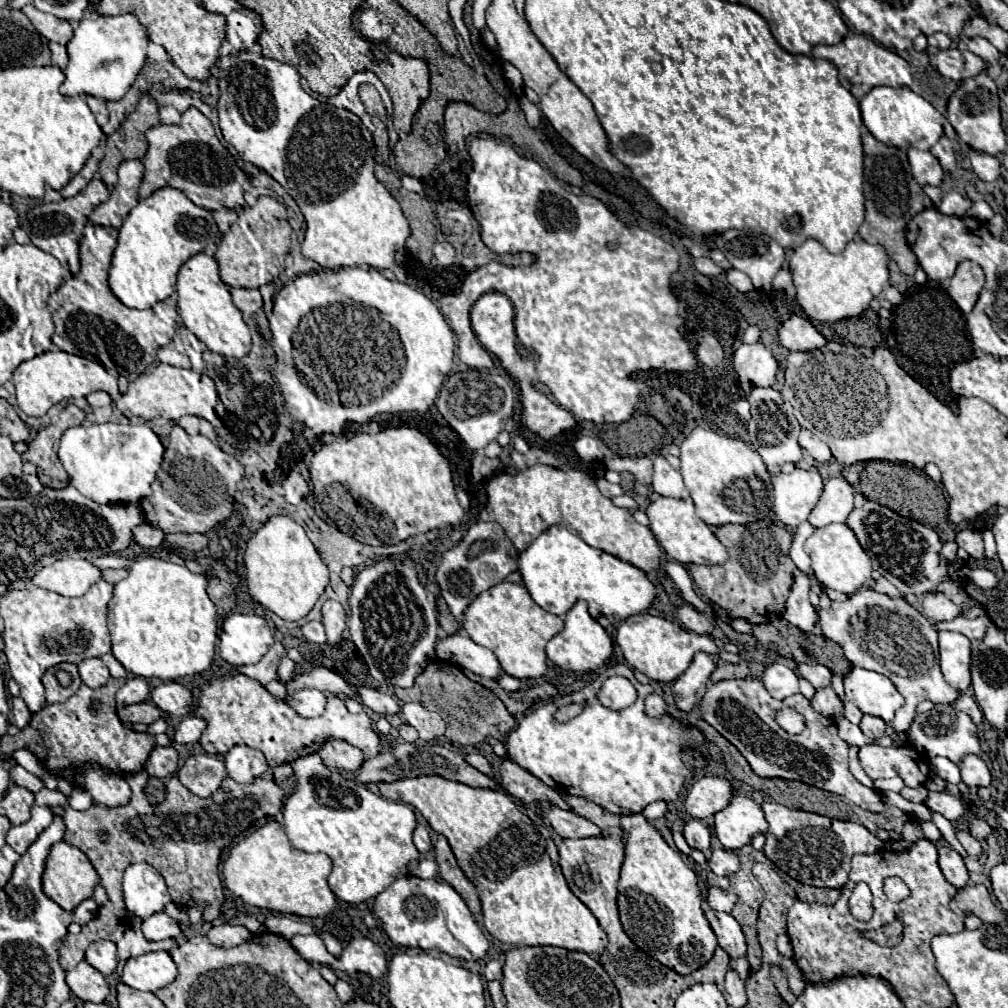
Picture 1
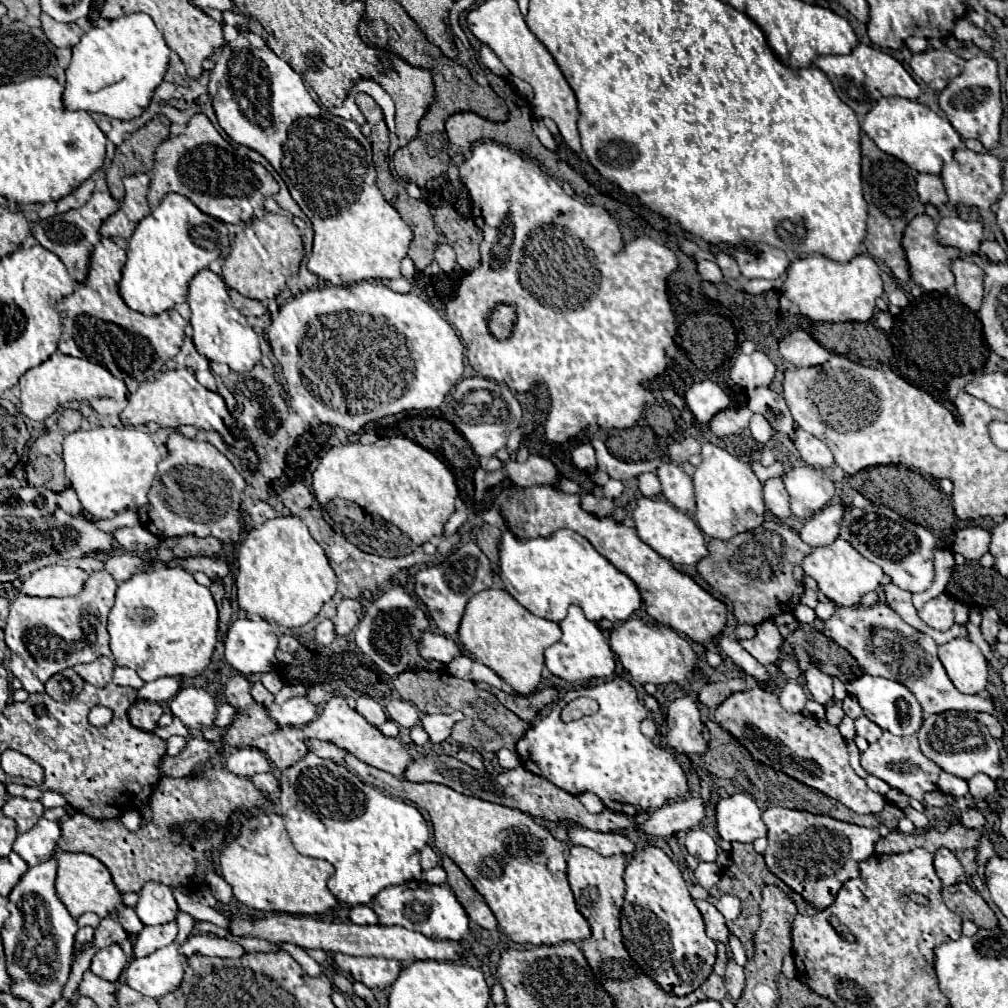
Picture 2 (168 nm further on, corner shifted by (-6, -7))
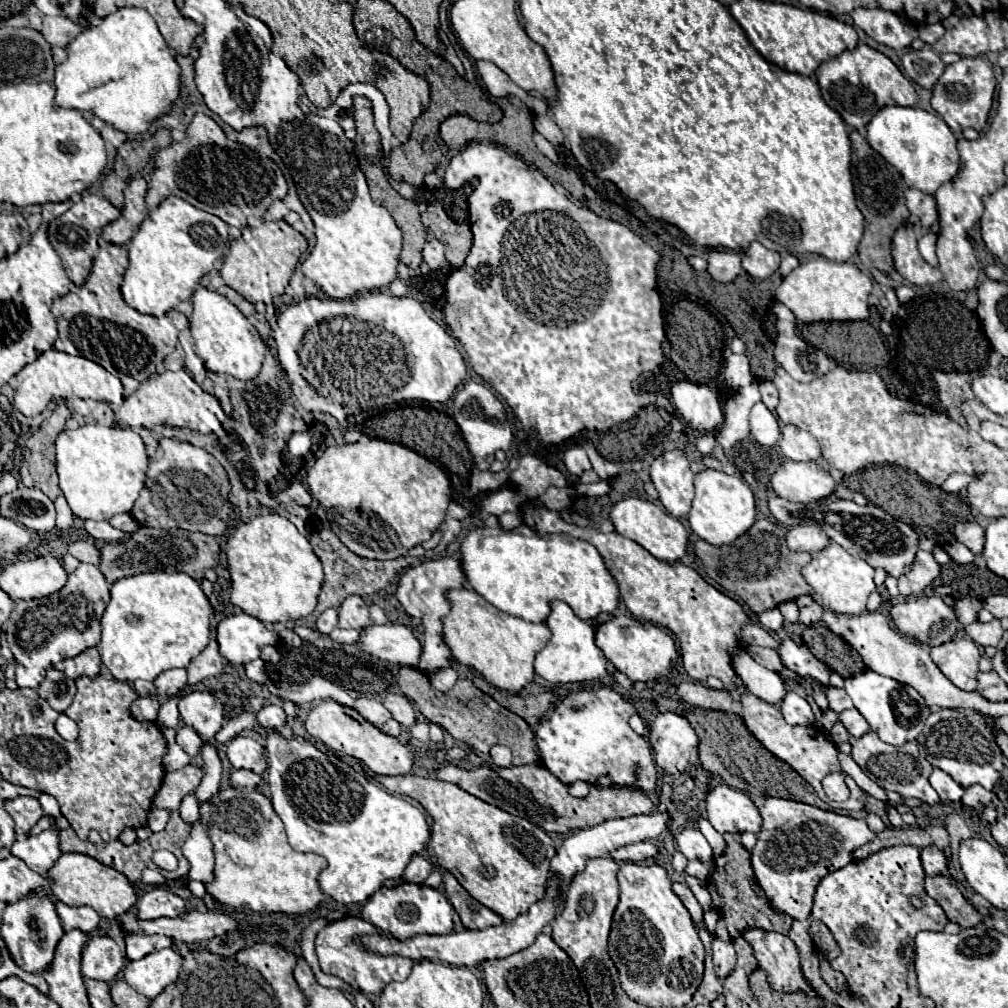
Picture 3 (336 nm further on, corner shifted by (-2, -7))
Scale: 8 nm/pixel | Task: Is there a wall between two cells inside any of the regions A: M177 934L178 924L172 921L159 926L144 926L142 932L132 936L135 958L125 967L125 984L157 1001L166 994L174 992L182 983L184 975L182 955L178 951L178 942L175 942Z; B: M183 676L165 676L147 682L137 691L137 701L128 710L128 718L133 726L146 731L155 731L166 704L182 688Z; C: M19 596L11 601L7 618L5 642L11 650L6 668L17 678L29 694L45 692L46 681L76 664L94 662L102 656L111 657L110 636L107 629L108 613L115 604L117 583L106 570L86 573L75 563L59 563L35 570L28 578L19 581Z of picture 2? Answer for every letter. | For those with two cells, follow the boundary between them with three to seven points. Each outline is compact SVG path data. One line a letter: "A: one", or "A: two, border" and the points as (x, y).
A: two, border (174, 940), (172, 943), (159, 947), (148, 955), (135, 957)
B: two, border (137, 701), (146, 699), (164, 704)
C: two, border (89, 574), (83, 586), (75, 595), (46, 597), (20, 593)

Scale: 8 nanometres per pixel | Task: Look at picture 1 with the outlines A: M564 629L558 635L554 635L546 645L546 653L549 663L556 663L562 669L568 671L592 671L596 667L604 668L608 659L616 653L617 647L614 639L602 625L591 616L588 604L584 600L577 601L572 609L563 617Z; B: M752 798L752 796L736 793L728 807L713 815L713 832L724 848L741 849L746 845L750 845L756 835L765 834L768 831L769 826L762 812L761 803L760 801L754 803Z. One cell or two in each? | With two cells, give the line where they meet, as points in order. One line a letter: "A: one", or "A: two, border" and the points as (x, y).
A: one
B: one

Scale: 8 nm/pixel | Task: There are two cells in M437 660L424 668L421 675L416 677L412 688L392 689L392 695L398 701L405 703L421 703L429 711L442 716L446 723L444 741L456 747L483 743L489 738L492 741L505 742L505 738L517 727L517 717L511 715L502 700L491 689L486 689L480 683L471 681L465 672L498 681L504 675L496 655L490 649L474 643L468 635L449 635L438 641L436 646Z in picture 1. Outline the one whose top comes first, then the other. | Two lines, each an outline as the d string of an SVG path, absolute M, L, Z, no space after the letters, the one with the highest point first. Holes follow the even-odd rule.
M449 635L438 641L436 646L437 660L456 665L464 672L498 681L504 675L496 655L490 649L474 643L468 635Z
M432 661L424 668L422 674L416 677L412 688L395 688L391 693L404 704L421 703L429 711L440 714L446 723L443 739L450 739L448 743L456 747L475 747L489 738L492 741L505 742L512 728L517 727L517 717L511 715L502 700L491 689L471 681L463 670L445 661Z

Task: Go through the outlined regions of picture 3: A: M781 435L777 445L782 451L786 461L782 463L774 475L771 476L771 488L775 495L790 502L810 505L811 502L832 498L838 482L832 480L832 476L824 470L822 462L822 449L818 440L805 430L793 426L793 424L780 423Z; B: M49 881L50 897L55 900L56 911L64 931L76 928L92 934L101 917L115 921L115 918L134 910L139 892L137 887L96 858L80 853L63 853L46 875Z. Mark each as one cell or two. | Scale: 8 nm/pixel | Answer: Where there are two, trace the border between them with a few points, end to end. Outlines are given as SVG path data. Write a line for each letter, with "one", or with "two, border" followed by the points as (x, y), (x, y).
A: two, border (786, 460), (816, 461), (819, 463)
B: two, border (55, 901), (61, 901), (71, 906), (88, 905), (101, 916)

